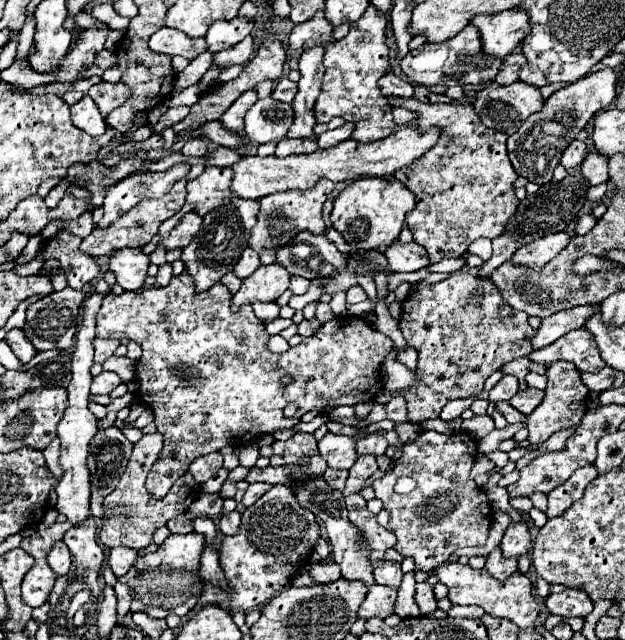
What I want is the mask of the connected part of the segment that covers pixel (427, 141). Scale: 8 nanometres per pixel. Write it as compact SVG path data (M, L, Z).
M397 126L393 134L387 138L375 140L375 142L355 142L355 140L343 140L333 148L327 150L315 150L313 154L303 154L303 156L287 156L287 158L277 158L277 156L243 156L239 162L235 162L233 168L233 182L231 182L231 192L237 194L239 198L251 198L259 200L267 194L273 192L283 192L283 190L309 190L313 188L321 178L327 178L331 182L343 182L343 180L355 180L359 176L391 176L397 168L409 166L417 158L421 158L433 144L439 140L441 130L433 126L427 132L421 132L415 126Z

